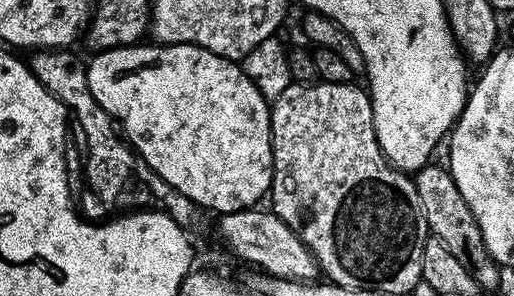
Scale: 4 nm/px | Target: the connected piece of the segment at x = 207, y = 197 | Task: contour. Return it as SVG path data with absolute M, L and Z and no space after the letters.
M138 43L108 49L96 54L88 62L85 74L87 83L91 87L91 95L103 111L107 111L114 122L123 130L128 144L135 150L140 160L145 161L159 176L171 185L176 191L182 192L187 199L194 202L202 210L214 209L217 215L237 212L240 209L254 208L261 200L266 200L267 194L273 188L273 140L271 139L270 102L266 100L256 83L245 73L238 62L228 61L225 57L215 55L198 45L158 45L156 43Z

